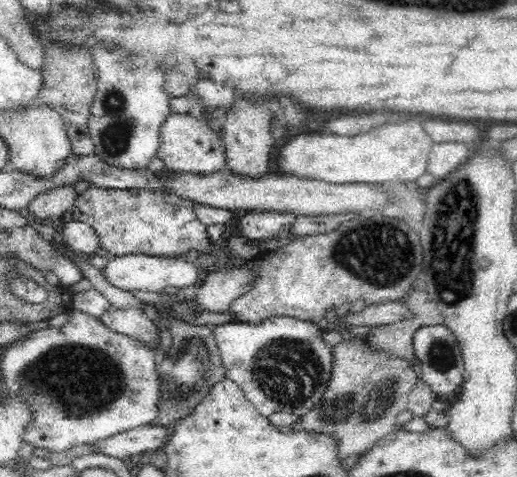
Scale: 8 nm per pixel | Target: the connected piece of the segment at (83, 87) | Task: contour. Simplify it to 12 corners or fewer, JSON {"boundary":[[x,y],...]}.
{"boundary":[[44,43],[36,102],[63,119],[71,155],[92,156],[96,81],[84,51]]}

